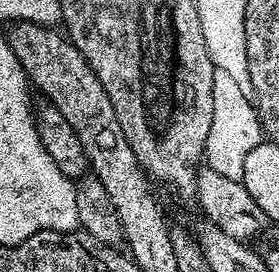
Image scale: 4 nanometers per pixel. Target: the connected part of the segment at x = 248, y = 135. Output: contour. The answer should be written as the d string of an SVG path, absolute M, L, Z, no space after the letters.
M227 71L214 72L211 135L207 135L204 155L208 168L219 171L219 175L227 175L227 179L240 181L247 153L262 141L261 121L254 102L243 95L243 90L231 79L231 75L227 75Z

